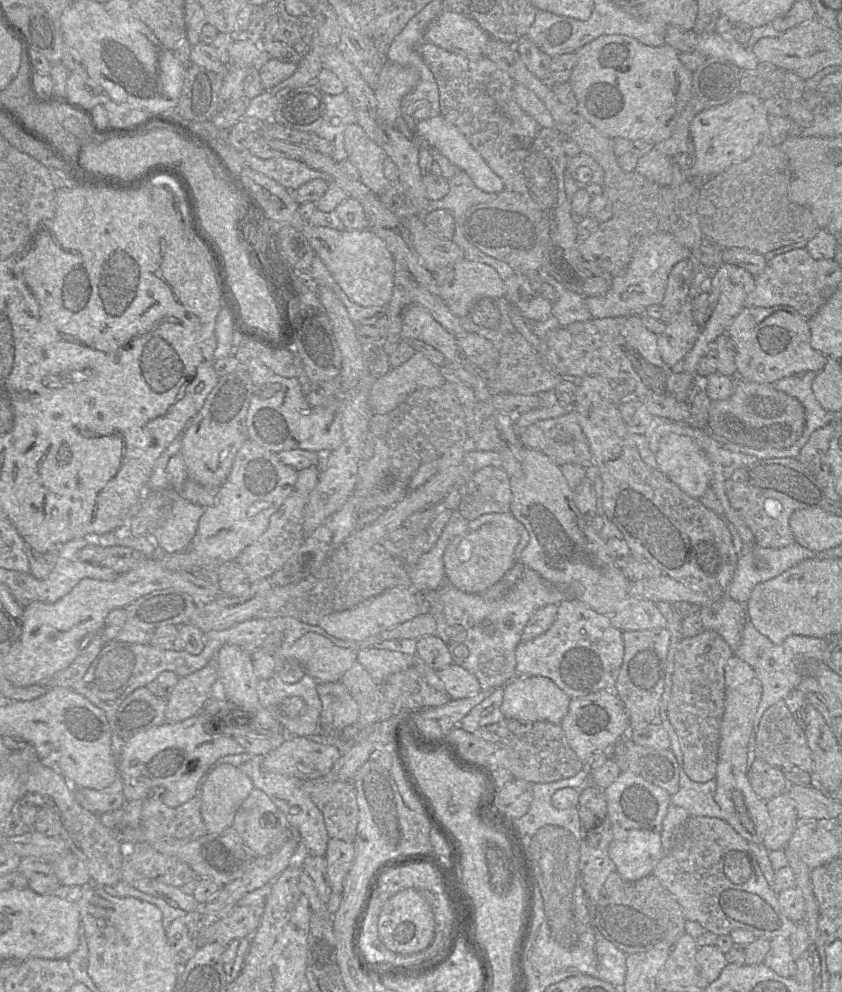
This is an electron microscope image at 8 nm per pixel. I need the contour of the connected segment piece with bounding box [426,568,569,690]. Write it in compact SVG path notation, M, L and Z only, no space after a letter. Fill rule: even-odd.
M525 568L521 578L497 600L463 592L451 584L426 591L429 613L436 623L436 636L447 645L452 663L476 676L481 690L503 687L516 675L515 650L530 617L538 609L568 600L569 594L545 582L538 573Z

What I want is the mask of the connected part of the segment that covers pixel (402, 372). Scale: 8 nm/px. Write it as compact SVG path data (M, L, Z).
M415 354L402 365L390 368L383 376L374 380L369 405L374 414L386 414L394 410L413 391L420 388L436 388L446 379L440 366L432 363L424 354Z

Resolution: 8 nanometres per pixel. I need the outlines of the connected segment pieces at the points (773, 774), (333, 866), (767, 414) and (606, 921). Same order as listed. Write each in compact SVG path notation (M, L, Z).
M758 758L751 764L747 776L754 792L764 801L779 795L789 786L780 768Z
M330 838L324 856L332 893L342 894L344 878L355 856L354 843Z
M740 377L731 378L734 379L733 394L726 400L710 402L708 425L706 428L699 429L707 429L710 435L720 443L731 442L755 449L785 449L793 446L800 439L805 429L806 416L799 400L775 389L772 384L749 382Z
M617 871L606 879L597 904L595 924L602 936L627 955L649 951L655 947L671 947L685 933L685 917L678 902L652 874L639 880L622 878Z

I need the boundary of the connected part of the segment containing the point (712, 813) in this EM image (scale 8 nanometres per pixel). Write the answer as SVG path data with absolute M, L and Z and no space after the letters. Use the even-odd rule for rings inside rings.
M681 767L679 790L671 795L671 804L683 807L690 816L707 816L722 819L722 811L714 800L716 779L704 783L692 781Z

